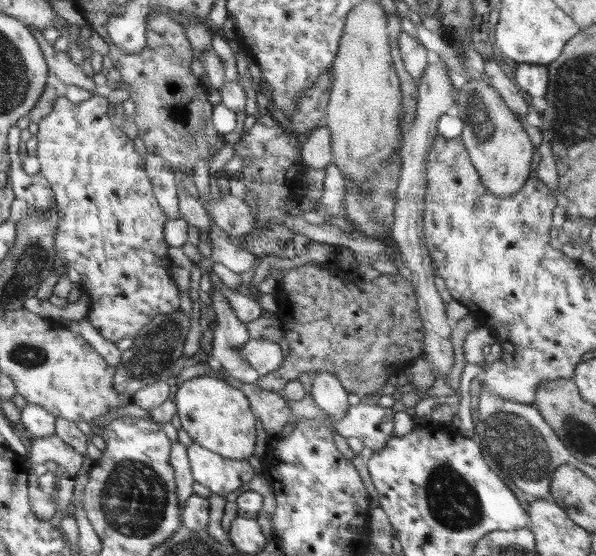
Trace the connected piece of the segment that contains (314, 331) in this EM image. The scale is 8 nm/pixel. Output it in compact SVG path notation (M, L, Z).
M333 262L305 263L289 269L274 288L279 301L280 319L284 336L291 351L285 356L279 370L261 377L255 384L261 390L279 393L282 388L302 372L332 372L348 393L362 397L381 390L390 376L398 376L401 368L409 368L414 359L424 354L424 324L420 317L418 298L408 275L381 274L366 283L347 271L337 269Z

